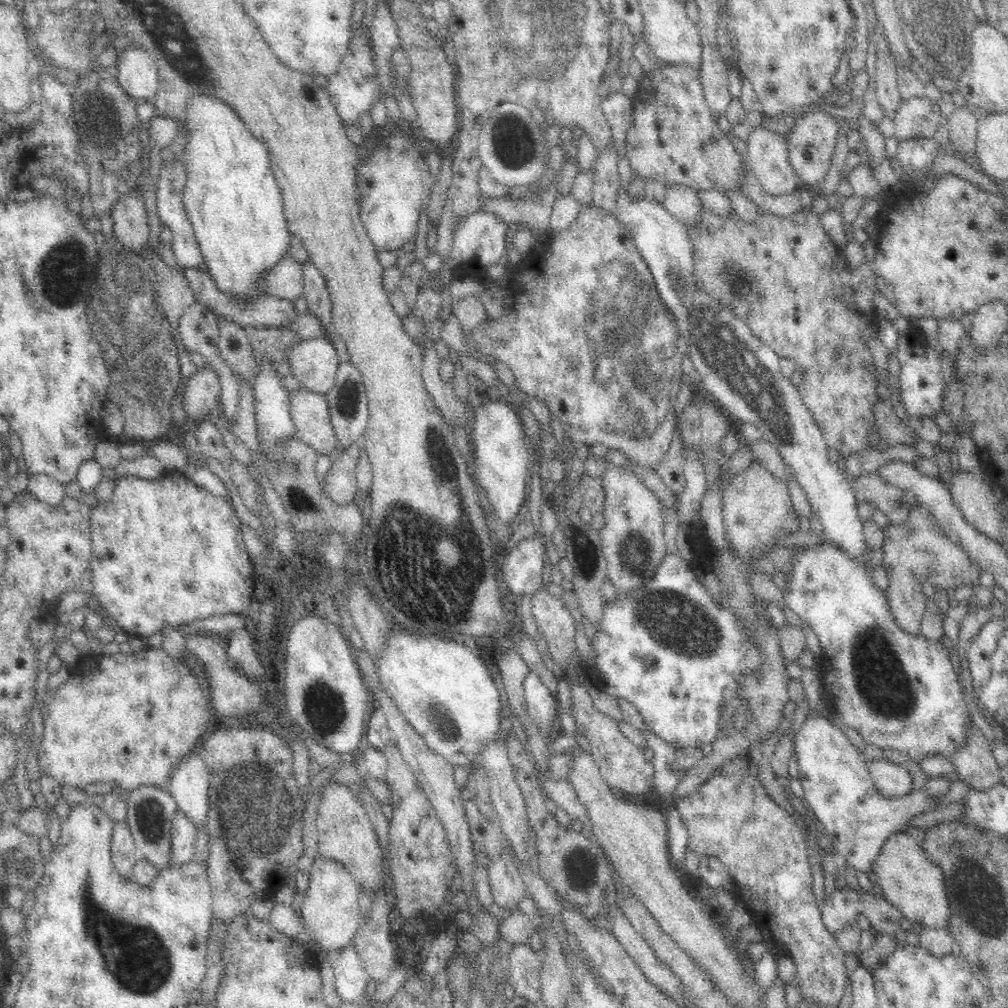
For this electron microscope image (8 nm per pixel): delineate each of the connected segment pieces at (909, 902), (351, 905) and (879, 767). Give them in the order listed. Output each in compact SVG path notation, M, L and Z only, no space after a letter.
M910 831L896 833L883 844L880 854L871 868L878 884L878 892L901 913L903 918L914 923L915 928L948 927L948 893L944 875L936 863L926 858L919 842Z
M316 857L309 874L308 889L303 892L300 916L303 917L311 938L326 952L335 954L351 944L355 932L361 926L358 905L360 886L340 863Z
M887 758L872 761L868 772L877 791L886 798L899 798L913 790L910 771Z

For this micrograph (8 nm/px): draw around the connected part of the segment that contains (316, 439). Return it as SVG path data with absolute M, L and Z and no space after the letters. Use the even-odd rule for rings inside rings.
M294 390L290 393L288 409L294 421L294 438L304 442L319 455L333 455L334 431L325 396Z

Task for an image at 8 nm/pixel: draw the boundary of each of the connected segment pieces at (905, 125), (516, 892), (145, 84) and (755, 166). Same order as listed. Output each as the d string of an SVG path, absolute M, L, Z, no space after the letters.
M922 96L903 100L892 120L896 128L895 138L900 142L909 139L933 139L936 130L946 119L938 102Z
M505 852L494 856L487 867L487 875L493 902L504 910L516 909L516 904L523 900L526 889L510 856Z
M126 48L118 56L118 77L114 88L135 101L153 99L158 91L158 68L146 50Z
M758 128L749 134L742 154L762 185L764 193L780 197L793 193L799 186L798 178L788 161L786 136Z

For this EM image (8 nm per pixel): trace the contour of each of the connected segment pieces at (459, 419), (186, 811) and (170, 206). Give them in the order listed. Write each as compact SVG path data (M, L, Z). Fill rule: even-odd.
M421 323L423 342L420 347L423 351L423 367L421 375L428 394L433 403L438 407L440 414L445 418L445 423L451 427L454 424L466 426L466 407L454 395L450 383L444 382L440 374L441 357L436 353L436 344L432 342L429 333L430 323Z
M198 751L191 752L179 764L167 791L174 797L178 811L194 823L194 829L209 836L209 776Z
M178 158L167 167L162 167L160 171L160 178L157 182L158 190L156 190L156 202L158 203L157 212L160 216L162 224L167 225L171 230L173 237L172 245L174 258L176 261L176 268L178 270L184 269L198 269L209 274L206 261L203 259L201 250L199 249L198 241L196 240L192 225L186 216L183 206L183 191L186 184L186 169L182 158Z

